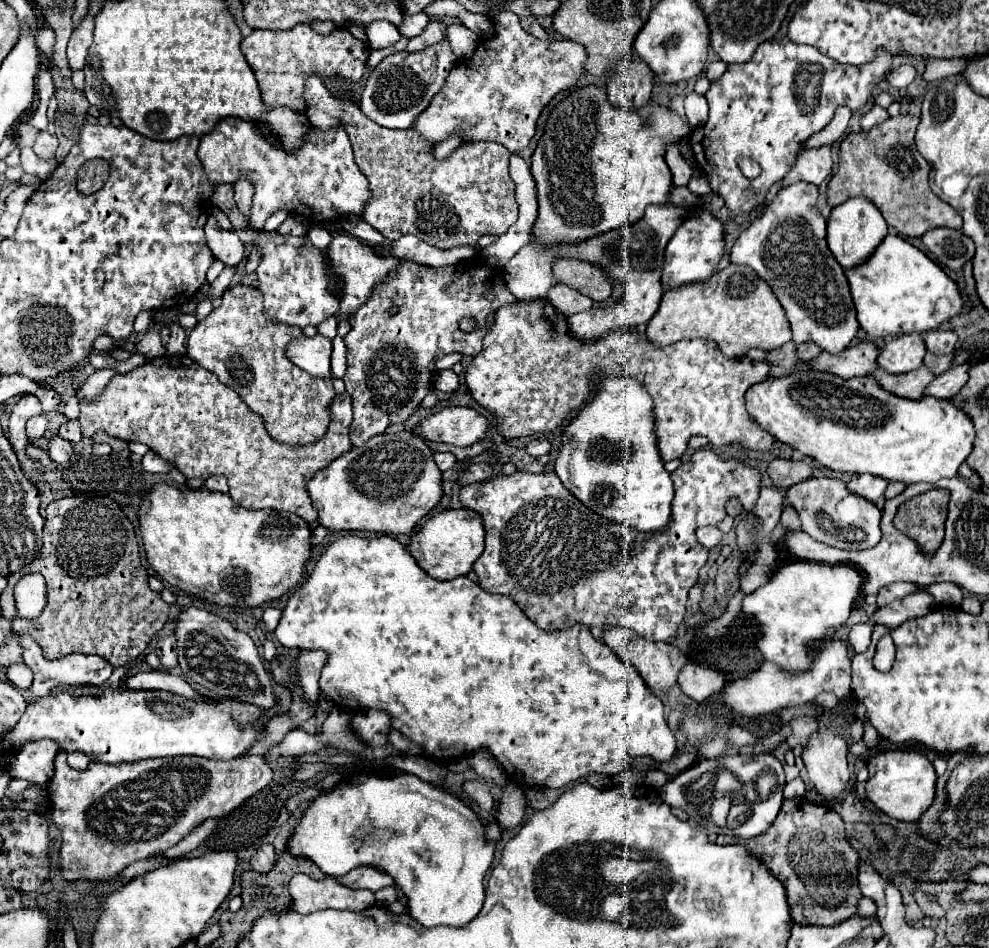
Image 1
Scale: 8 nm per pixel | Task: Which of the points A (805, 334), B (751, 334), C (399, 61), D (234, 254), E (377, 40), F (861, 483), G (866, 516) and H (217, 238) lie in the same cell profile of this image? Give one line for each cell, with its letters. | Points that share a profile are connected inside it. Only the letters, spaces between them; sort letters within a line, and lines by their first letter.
A
B
C
D H
E
F
G

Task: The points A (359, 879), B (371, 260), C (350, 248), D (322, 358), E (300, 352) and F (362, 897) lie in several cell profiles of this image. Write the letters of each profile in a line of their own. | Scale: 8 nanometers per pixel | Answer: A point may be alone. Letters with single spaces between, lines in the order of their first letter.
A
B C
D E
F

